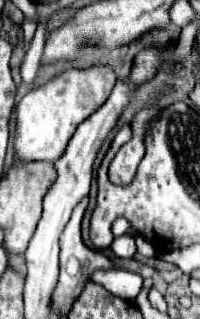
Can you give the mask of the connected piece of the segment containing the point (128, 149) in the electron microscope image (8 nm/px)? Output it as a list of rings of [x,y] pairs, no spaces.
[[[144,109],[140,111],[134,121],[132,121],[132,129],[134,129],[134,137],[120,147],[120,151],[116,153],[114,161],[110,163],[108,176],[115,185],[128,185],[133,180],[137,167],[144,157],[144,131],[146,131],[146,123],[156,115],[158,111],[154,109]]]

